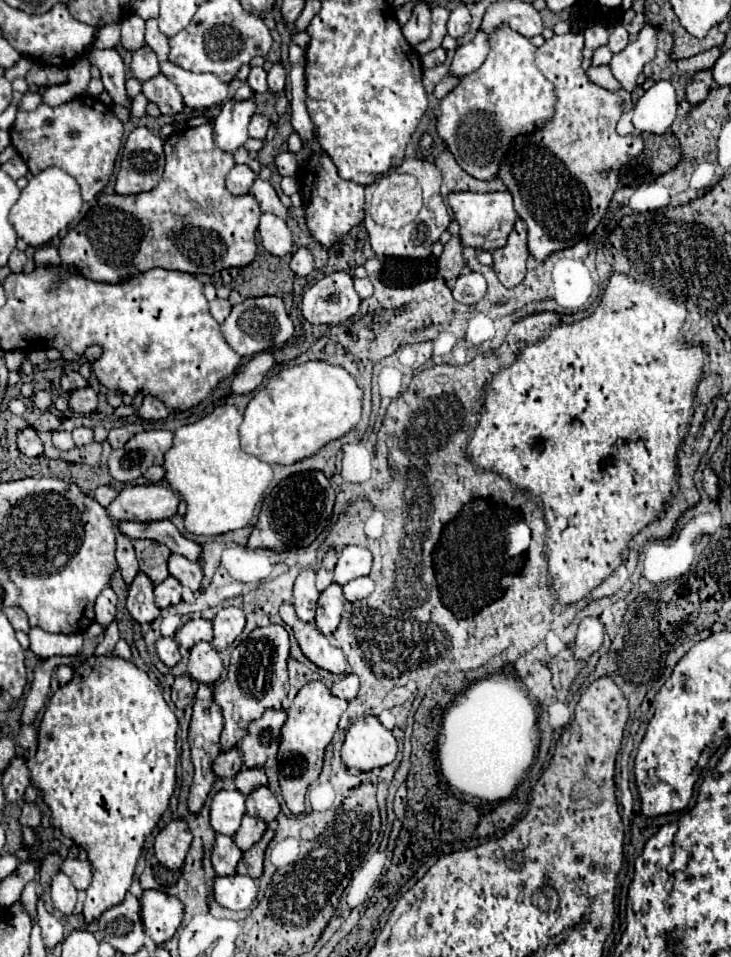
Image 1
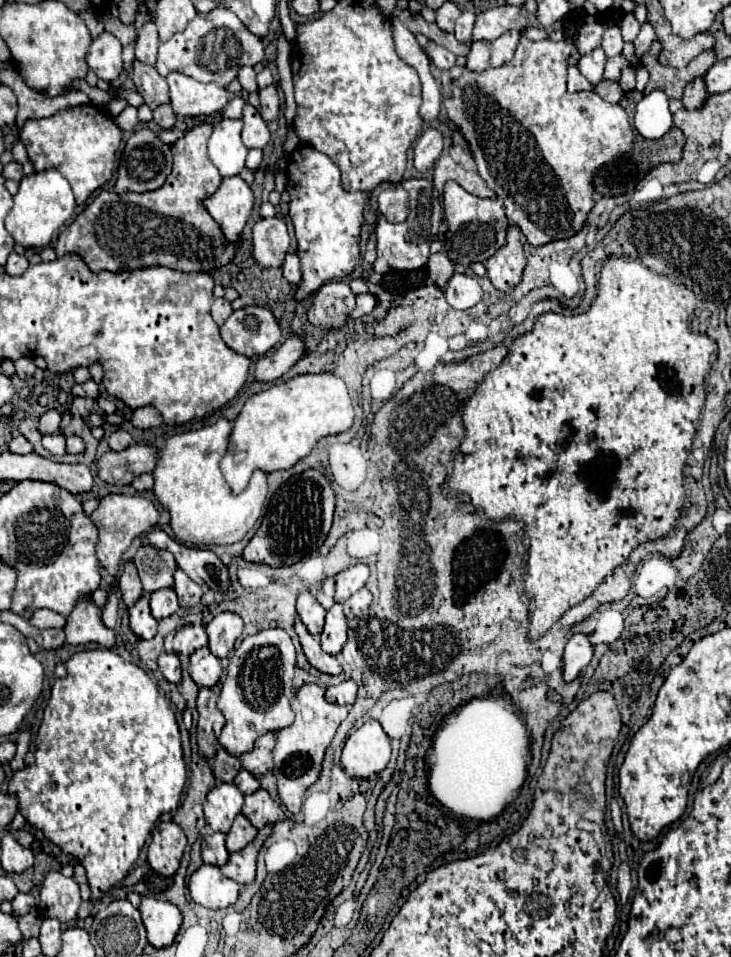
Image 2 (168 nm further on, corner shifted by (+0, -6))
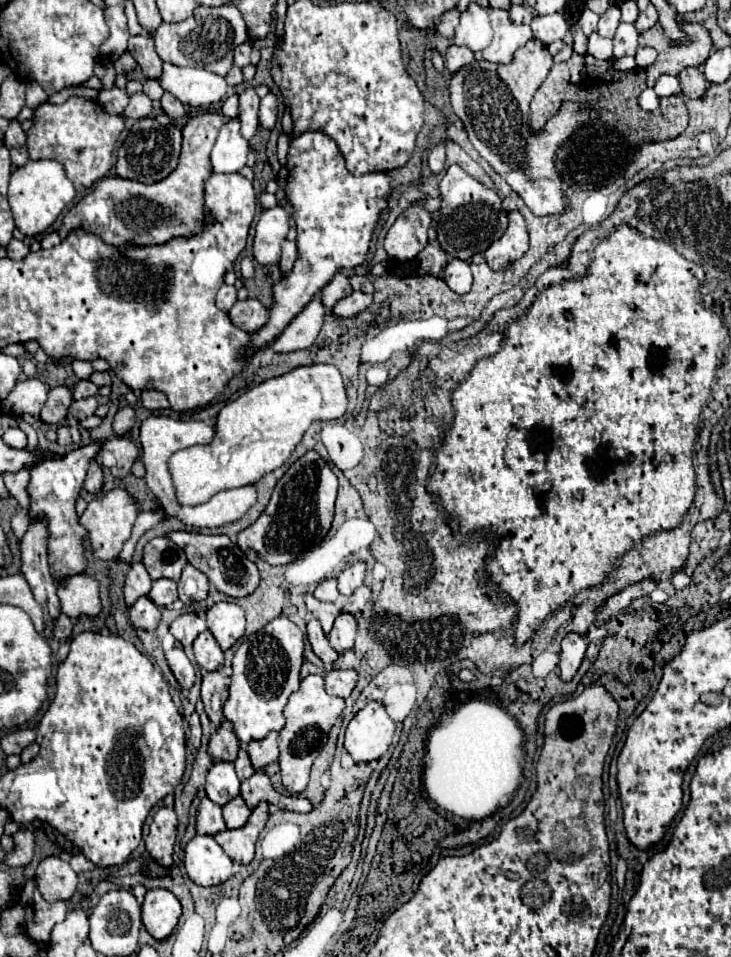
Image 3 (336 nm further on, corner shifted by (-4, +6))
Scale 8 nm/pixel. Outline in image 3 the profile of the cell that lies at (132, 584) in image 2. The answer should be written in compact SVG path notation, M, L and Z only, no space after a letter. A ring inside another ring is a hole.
M134 562L130 566L130 572L126 576L126 584L124 584L124 598L126 604L132 606L140 596L146 596L152 588L152 580L144 568L142 562Z

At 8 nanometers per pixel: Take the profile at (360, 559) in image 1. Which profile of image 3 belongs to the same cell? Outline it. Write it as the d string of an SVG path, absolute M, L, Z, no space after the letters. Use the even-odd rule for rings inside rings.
M356 562L348 566L340 576L338 576L338 590L344 596L350 596L358 586L362 586L366 574L366 562Z

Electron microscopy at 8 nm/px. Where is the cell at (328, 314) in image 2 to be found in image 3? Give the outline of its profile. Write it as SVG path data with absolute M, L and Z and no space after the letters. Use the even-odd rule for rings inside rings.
M338 272L338 274L332 278L332 282L328 282L328 284L322 288L322 302L324 302L326 308L332 310L338 300L342 300L342 298L346 298L346 296L350 296L350 294L352 294L352 286L350 286L350 282L348 282L348 276L342 274L342 272Z

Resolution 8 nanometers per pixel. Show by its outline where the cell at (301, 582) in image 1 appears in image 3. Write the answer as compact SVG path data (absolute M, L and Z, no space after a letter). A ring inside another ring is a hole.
M306 594L304 600L306 600L306 606L308 606L308 610L312 612L312 616L320 620L322 630L328 634L330 628L332 628L334 618L340 614L340 608L338 608L336 604L332 604L332 602L320 602L320 600L316 600L312 594Z

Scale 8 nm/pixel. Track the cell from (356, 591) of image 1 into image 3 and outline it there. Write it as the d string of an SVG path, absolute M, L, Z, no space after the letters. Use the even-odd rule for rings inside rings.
M362 584L360 588L356 588L350 596L348 596L348 600L346 600L346 604L344 604L344 608L342 608L342 612L348 612L348 614L354 614L354 612L360 612L368 602L370 602L370 588L366 586L366 584Z

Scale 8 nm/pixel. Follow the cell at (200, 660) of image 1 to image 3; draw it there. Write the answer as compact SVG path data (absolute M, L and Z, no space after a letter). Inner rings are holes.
M206 630L194 640L194 658L200 668L214 672L224 664L224 652L220 650L218 642L214 640L212 632Z

